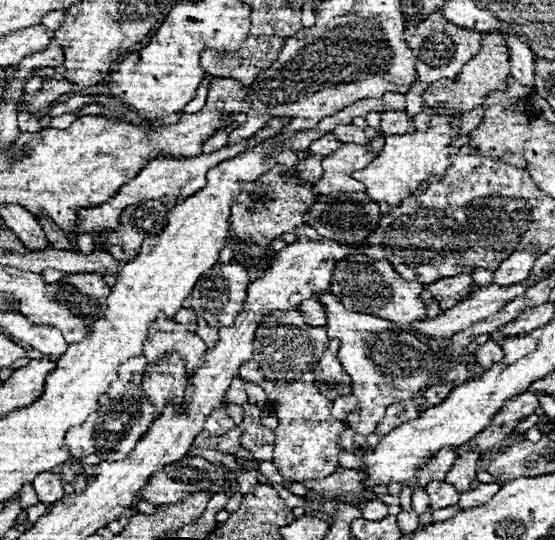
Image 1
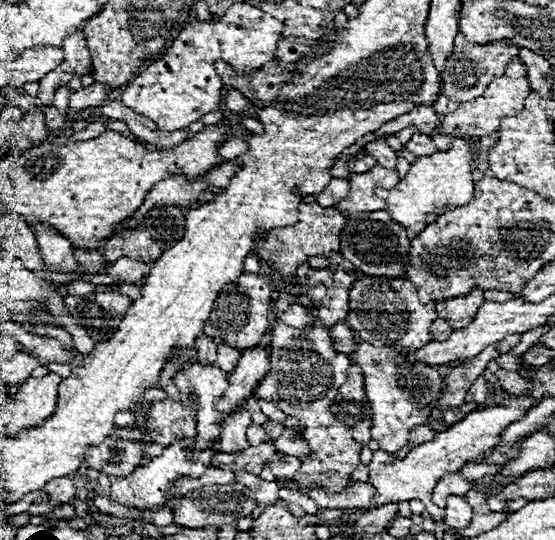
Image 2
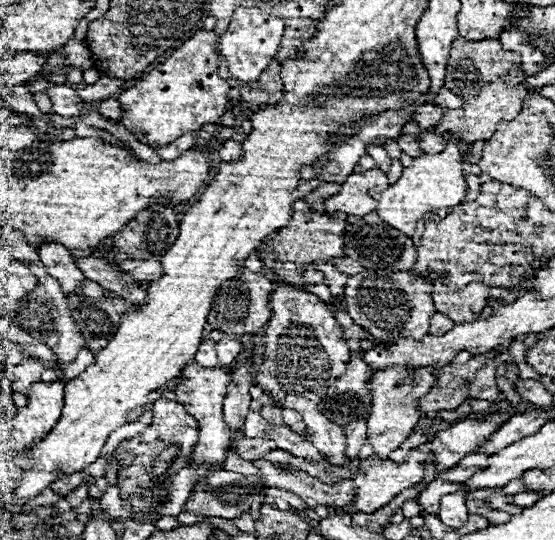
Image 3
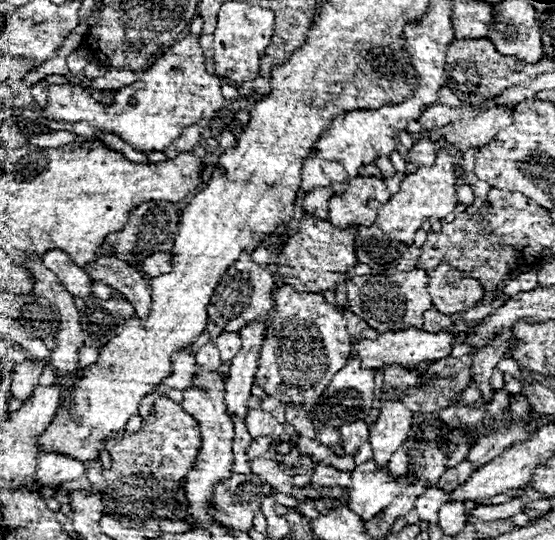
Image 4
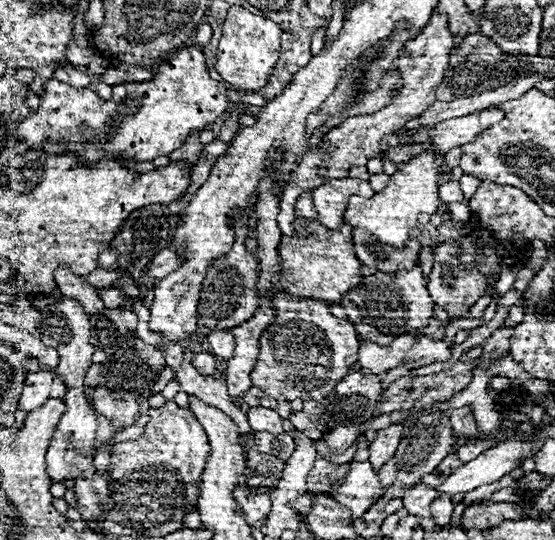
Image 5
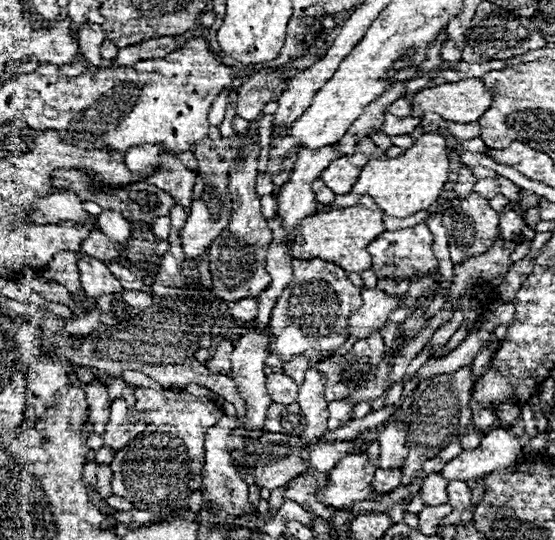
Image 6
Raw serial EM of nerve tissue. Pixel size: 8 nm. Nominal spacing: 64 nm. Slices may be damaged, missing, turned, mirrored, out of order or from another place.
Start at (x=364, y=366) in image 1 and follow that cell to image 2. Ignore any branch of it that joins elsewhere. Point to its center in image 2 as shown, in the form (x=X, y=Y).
(x=400, y=392)

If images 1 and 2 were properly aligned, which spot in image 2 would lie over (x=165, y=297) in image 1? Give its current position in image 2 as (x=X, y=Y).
(x=185, y=312)

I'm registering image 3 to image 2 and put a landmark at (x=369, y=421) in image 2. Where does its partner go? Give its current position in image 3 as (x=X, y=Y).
(x=365, y=418)

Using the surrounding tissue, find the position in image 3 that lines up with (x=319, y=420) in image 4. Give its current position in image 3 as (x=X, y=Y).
(x=317, y=421)

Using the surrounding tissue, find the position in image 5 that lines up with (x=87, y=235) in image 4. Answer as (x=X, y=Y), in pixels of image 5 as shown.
(x=91, y=243)

